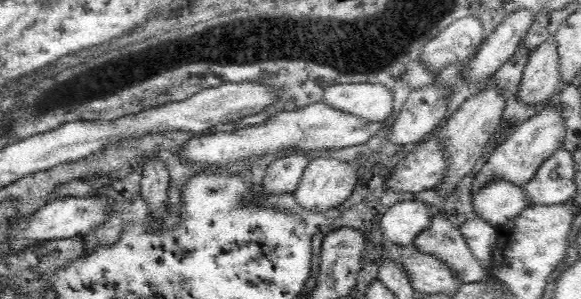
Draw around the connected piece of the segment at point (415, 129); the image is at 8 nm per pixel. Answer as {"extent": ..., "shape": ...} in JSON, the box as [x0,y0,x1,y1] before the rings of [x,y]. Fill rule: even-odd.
{"extent":[386,82,446,145],"shape":[[[432,82],[410,93],[400,114],[388,126],[386,138],[392,145],[416,145],[438,129],[437,124],[446,112],[446,92],[435,86]]]}

